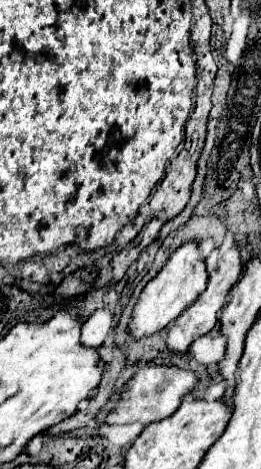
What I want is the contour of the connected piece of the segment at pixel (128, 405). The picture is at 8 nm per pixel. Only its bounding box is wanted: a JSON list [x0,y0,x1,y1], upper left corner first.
[104,365,196,425]

